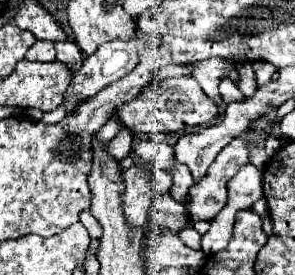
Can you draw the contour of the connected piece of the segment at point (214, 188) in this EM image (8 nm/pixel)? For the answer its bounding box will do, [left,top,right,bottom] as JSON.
[185,109,277,223]

